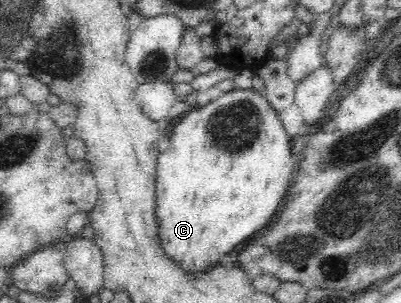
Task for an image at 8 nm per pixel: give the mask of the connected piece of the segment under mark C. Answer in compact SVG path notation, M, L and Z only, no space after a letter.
M231 90L225 92L216 100L205 106L193 106L181 117L179 122L174 124L173 134L169 136L169 146L159 153L156 166L156 205L155 216L159 223L159 236L163 242L163 248L171 258L191 272L203 272L211 264L218 262L221 254L229 254L235 245L241 244L245 238L251 238L255 232L261 230L274 218L279 202L286 196L290 183L293 181L293 157L291 155L291 138L287 134L282 120L278 117L277 111L271 106L268 98L249 90Z

